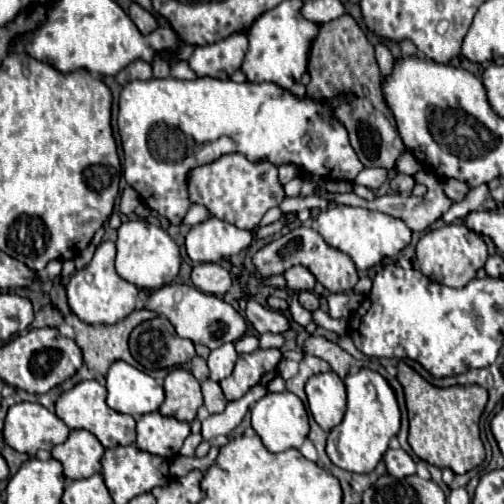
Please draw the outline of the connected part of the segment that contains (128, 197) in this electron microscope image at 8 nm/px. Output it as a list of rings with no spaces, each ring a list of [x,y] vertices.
[[[126,187],[124,193],[122,193],[122,197],[120,197],[120,211],[122,211],[124,215],[130,215],[138,205],[140,205],[138,193],[136,193],[132,187]]]

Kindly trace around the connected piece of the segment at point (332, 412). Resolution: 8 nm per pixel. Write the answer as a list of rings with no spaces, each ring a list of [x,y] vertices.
[[[318,373],[306,381],[306,397],[308,407],[314,421],[328,433],[336,427],[346,411],[346,385],[334,373]]]

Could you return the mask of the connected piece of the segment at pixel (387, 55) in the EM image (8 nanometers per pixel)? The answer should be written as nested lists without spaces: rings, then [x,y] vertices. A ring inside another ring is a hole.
[[[376,45],[376,61],[380,65],[380,71],[386,77],[392,71],[392,61],[394,61],[394,57],[386,45]]]

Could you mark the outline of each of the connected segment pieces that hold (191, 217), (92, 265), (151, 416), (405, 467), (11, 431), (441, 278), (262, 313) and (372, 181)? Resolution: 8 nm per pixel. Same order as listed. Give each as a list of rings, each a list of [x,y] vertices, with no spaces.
[[[192,205],[190,209],[188,209],[188,213],[184,215],[184,225],[198,225],[200,221],[204,221],[204,219],[208,219],[210,215],[208,215],[208,209],[204,209],[202,205]]]
[[[114,241],[100,243],[96,247],[96,253],[94,253],[92,261],[84,269],[76,271],[68,281],[68,287],[66,287],[68,305],[70,305],[72,313],[84,323],[114,325],[136,309],[138,289],[116,273],[114,255],[116,255],[116,243]]]
[[[158,411],[146,413],[136,421],[136,447],[166,459],[174,459],[190,435],[190,425],[174,417],[162,417]]]
[[[388,449],[384,453],[384,463],[386,463],[386,471],[396,479],[416,473],[416,463],[404,449]]]
[[[16,403],[8,409],[4,419],[4,441],[28,455],[50,451],[54,445],[66,441],[70,429],[40,403]]]
[[[444,225],[440,229],[428,231],[416,245],[416,259],[414,268],[422,271],[428,279],[446,285],[446,287],[464,287],[470,279],[476,277],[476,271],[484,267],[488,257],[486,243],[482,235],[470,231],[464,225]]]
[[[248,299],[248,309],[244,317],[258,333],[284,333],[288,329],[288,319],[280,311],[266,309],[252,299]]]
[[[376,167],[376,169],[362,169],[358,173],[358,177],[354,179],[354,183],[356,185],[364,185],[368,189],[378,189],[386,181],[386,177],[388,177],[386,169],[380,169],[380,167]]]

